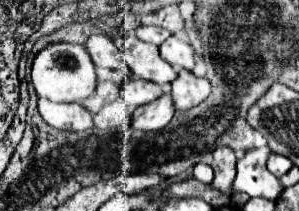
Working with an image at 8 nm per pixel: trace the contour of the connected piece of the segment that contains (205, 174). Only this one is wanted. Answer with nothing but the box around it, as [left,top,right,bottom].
[193,164,213,184]

